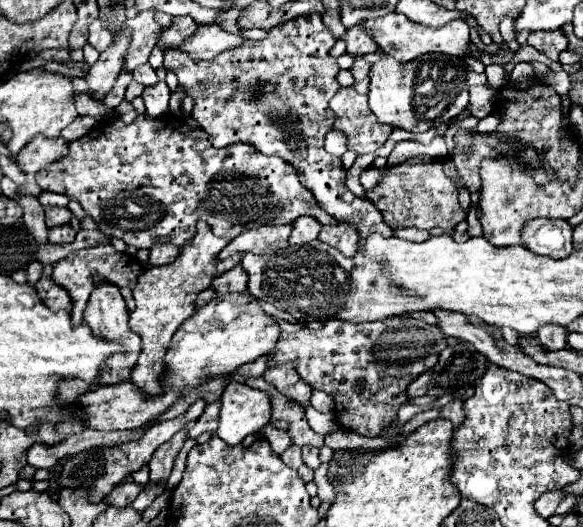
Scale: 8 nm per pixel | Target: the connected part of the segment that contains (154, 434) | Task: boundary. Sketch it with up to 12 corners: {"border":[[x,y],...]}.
{"border":[[207,403],[157,423],[137,441],[89,449],[67,459],[59,483],[91,487],[97,503],[149,463]]}

